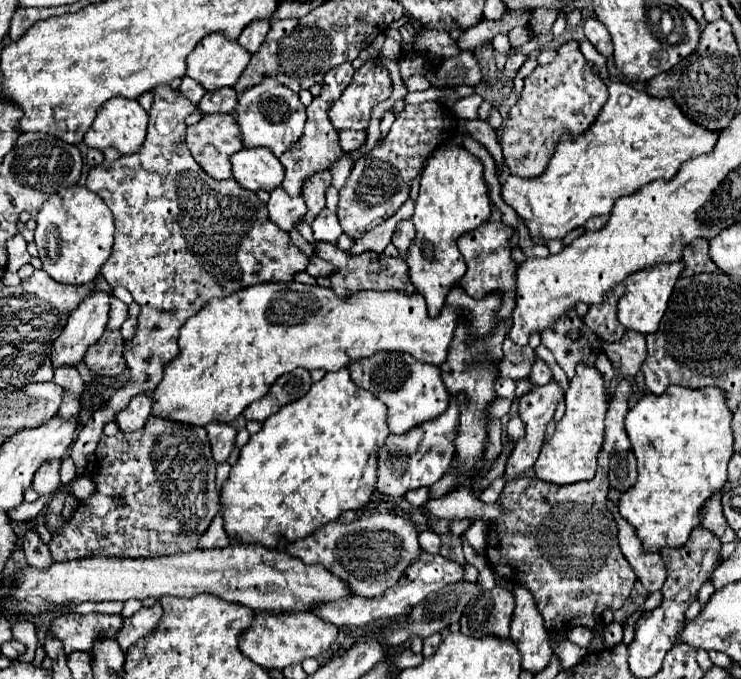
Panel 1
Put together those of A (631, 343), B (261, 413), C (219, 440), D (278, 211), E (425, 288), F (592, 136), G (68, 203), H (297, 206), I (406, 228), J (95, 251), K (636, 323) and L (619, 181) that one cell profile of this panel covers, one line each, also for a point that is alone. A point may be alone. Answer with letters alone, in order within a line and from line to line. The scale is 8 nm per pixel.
A
B
C
D H
E
F L
G J
I
K

